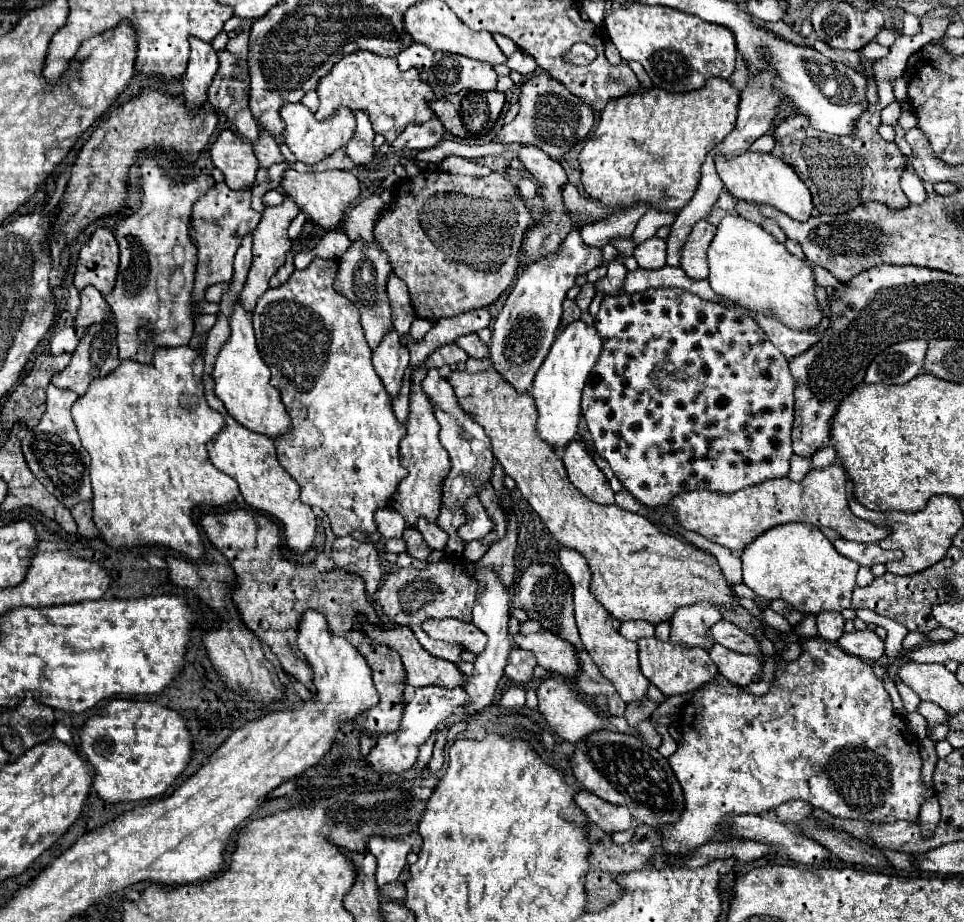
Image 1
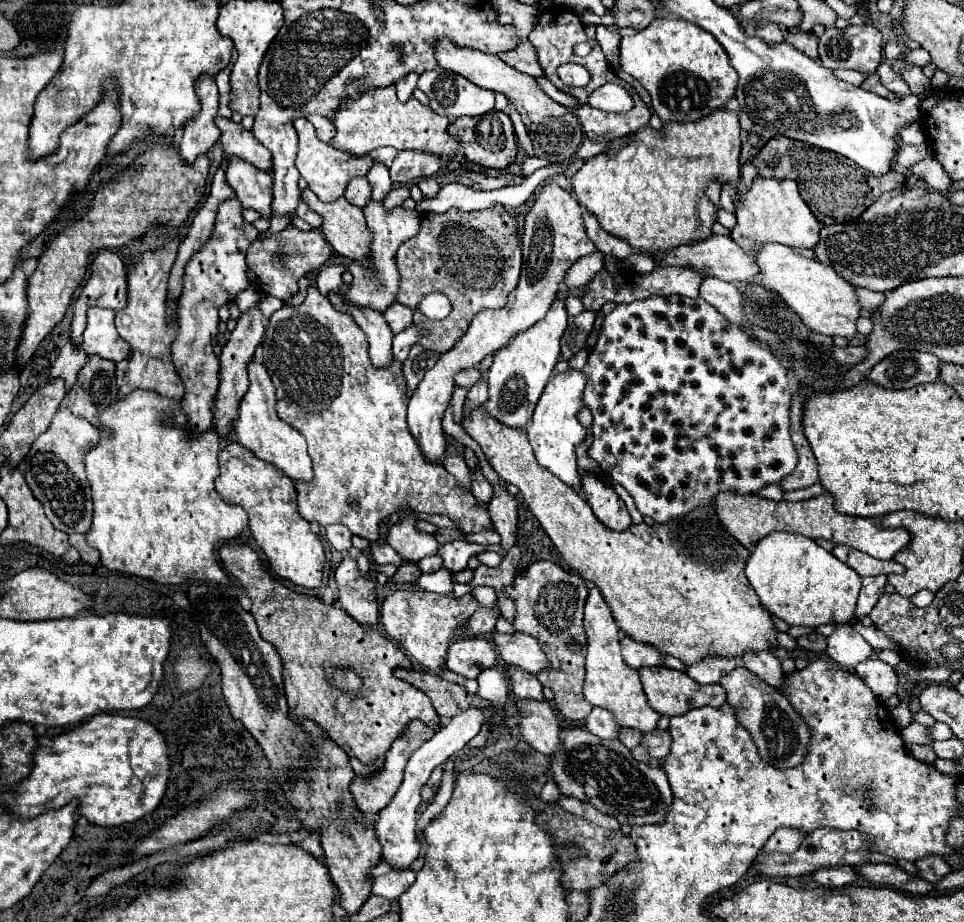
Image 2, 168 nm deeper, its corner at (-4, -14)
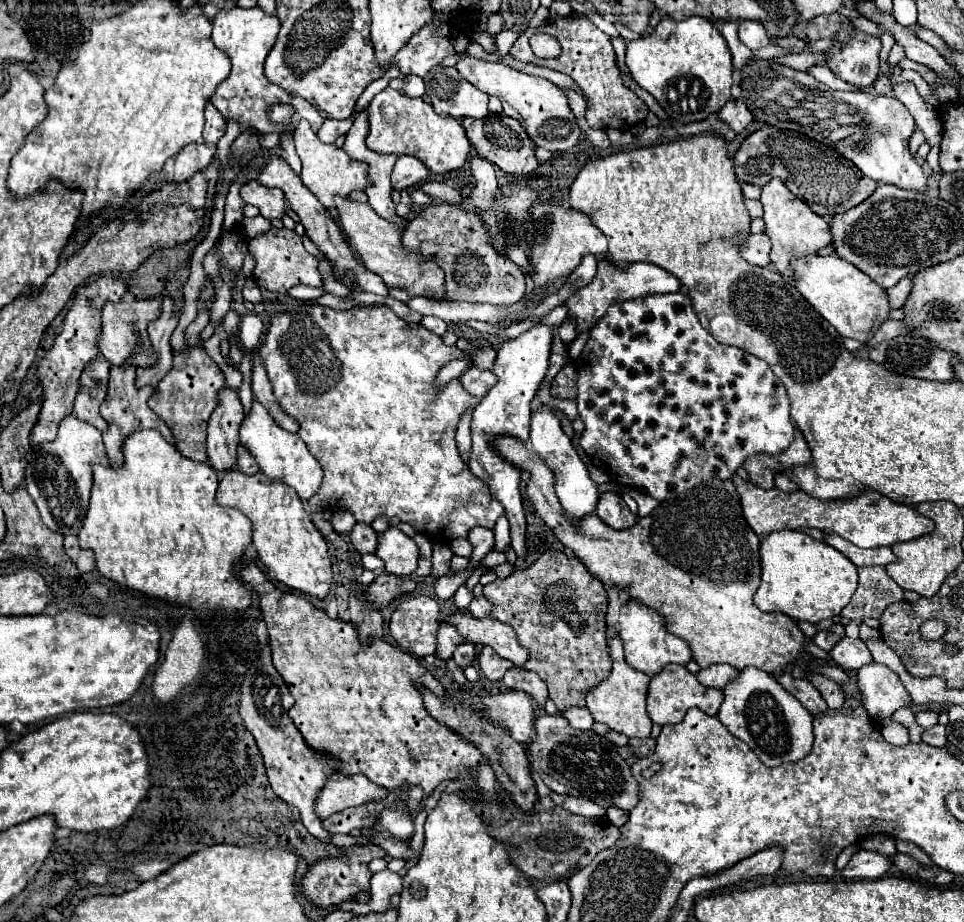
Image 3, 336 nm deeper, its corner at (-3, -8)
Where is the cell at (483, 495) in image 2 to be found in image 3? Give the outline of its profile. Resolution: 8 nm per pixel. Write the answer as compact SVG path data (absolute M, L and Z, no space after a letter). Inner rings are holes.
M467 409L457 425L457 449L465 463L469 463L469 455L471 455L471 417L473 411Z

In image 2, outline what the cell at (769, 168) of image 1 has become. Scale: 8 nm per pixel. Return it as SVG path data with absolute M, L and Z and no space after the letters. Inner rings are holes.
M756 177L750 191L740 195L740 201L734 203L738 225L732 229L732 239L744 251L758 251L762 243L782 243L788 247L804 247L804 249L816 247L820 223L816 221L808 205L802 203L798 185L794 181Z

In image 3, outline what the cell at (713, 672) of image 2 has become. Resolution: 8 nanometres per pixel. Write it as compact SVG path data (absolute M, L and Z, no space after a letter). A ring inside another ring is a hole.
M711 665L697 673L697 681L705 687L723 689L723 685L727 685L727 681L733 679L735 675L737 675L737 669L731 665Z

